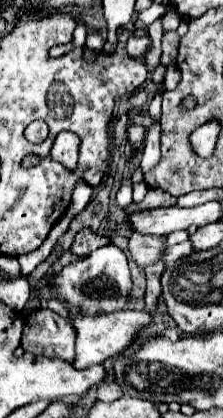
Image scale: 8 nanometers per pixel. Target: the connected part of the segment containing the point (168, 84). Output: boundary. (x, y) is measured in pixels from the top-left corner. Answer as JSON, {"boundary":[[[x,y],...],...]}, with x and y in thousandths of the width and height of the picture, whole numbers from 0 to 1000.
{"boundary":[[[762,156],[744,163],[731,203],[744,213],[789,211],[812,189],[812,175],[789,156]]]}

